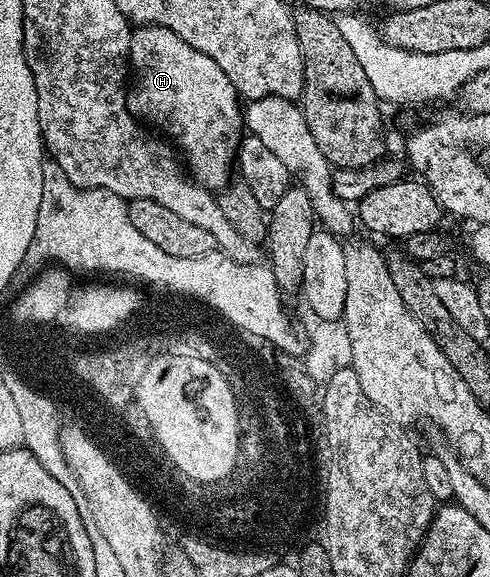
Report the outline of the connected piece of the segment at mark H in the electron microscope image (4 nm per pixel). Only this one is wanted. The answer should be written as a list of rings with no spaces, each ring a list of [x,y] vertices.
[[[141,25],[133,29],[128,60],[128,111],[149,127],[157,126],[161,135],[171,139],[191,177],[201,186],[213,192],[223,190],[233,177],[245,129],[242,99],[234,84],[230,84],[230,76],[210,56],[190,48],[186,40],[174,36],[164,26]]]

